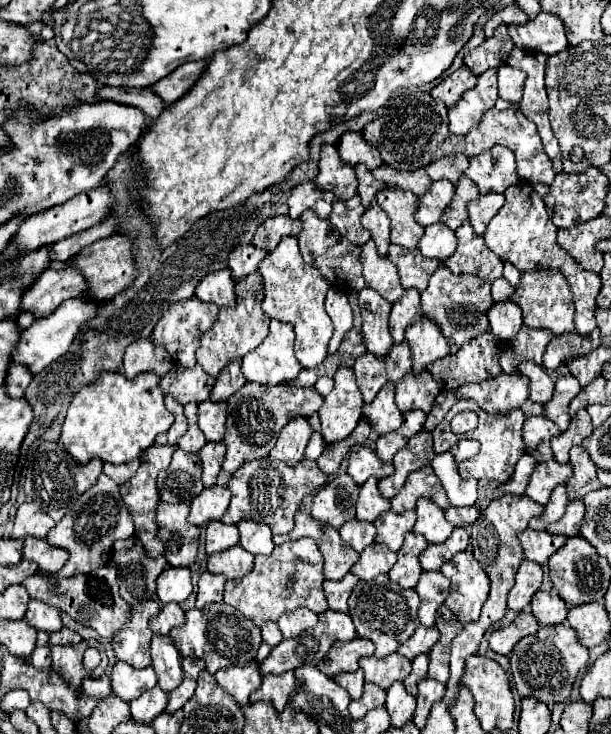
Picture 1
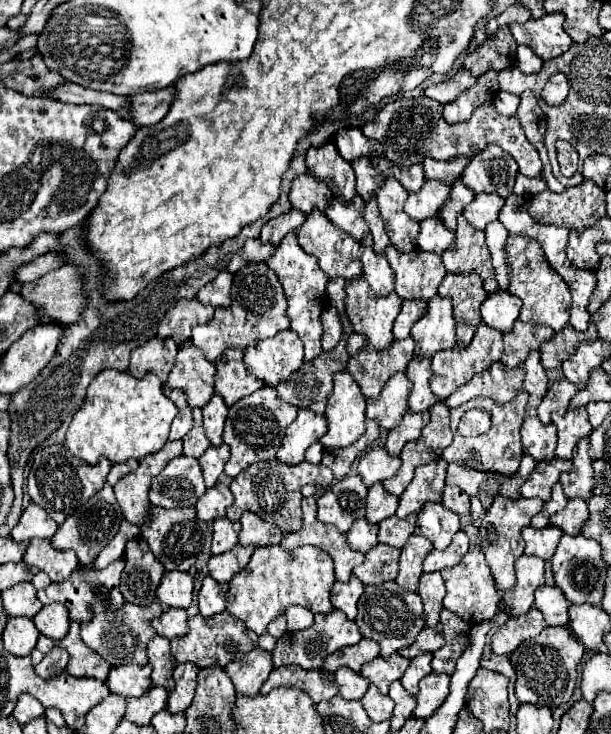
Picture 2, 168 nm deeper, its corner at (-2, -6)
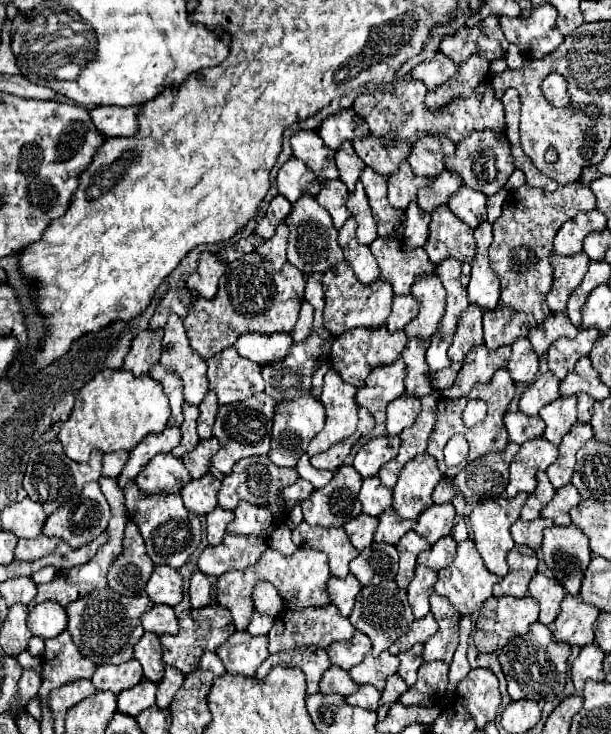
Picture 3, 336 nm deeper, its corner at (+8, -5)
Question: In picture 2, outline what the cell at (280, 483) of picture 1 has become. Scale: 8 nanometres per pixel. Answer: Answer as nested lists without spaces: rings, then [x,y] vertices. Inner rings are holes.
[[[276,458],[268,460],[268,462],[256,462],[252,466],[248,466],[246,472],[238,474],[232,484],[230,490],[234,494],[234,504],[226,510],[226,518],[230,522],[238,522],[244,510],[250,510],[254,514],[258,514],[262,520],[266,522],[274,522],[274,526],[278,526],[282,532],[298,532],[302,528],[302,510],[300,510],[300,500],[302,500],[302,486],[312,484],[316,488],[328,488],[332,482],[332,470],[322,466],[322,464],[296,464],[296,466],[286,466],[282,462],[278,462]]]

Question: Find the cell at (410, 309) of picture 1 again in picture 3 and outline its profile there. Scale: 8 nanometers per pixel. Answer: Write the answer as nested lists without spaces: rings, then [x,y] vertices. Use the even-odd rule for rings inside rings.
[[[404,295],[404,297],[394,297],[392,301],[392,311],[386,319],[386,327],[388,331],[398,331],[404,329],[418,313],[418,301],[412,295]]]

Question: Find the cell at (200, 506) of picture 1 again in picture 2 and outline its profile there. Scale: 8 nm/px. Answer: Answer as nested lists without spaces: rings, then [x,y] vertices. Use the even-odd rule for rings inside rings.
[[[218,482],[214,488],[206,490],[206,494],[196,502],[198,520],[212,522],[216,518],[224,518],[228,506],[232,506],[232,492]]]

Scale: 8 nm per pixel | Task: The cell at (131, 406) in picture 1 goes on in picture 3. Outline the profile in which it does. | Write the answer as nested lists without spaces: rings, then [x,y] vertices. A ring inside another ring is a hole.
[[[104,369],[76,395],[74,409],[70,419],[62,425],[58,441],[64,445],[64,453],[70,459],[86,463],[92,449],[102,453],[134,449],[148,433],[160,433],[166,427],[168,417],[168,397],[156,379],[150,375],[136,377],[126,369]]]

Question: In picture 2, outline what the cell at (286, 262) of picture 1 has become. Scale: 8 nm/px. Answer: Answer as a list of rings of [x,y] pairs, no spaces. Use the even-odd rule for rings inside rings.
[[[294,232],[284,236],[284,240],[276,246],[274,256],[268,258],[266,264],[270,266],[270,270],[274,270],[274,274],[282,282],[282,288],[284,288],[284,294],[288,300],[290,330],[294,330],[300,336],[300,340],[304,342],[304,362],[314,362],[314,358],[318,358],[318,354],[322,354],[322,336],[324,336],[322,310],[326,310],[326,306],[328,306],[328,298],[326,298],[328,278],[320,270],[316,258],[306,254],[300,248]]]

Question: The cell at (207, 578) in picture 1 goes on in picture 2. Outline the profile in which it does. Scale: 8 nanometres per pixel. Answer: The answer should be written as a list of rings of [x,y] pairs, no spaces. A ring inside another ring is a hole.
[[[206,576],[202,582],[202,588],[198,592],[198,602],[200,602],[200,614],[202,616],[216,616],[226,610],[226,592],[228,584],[216,582],[212,576]]]

